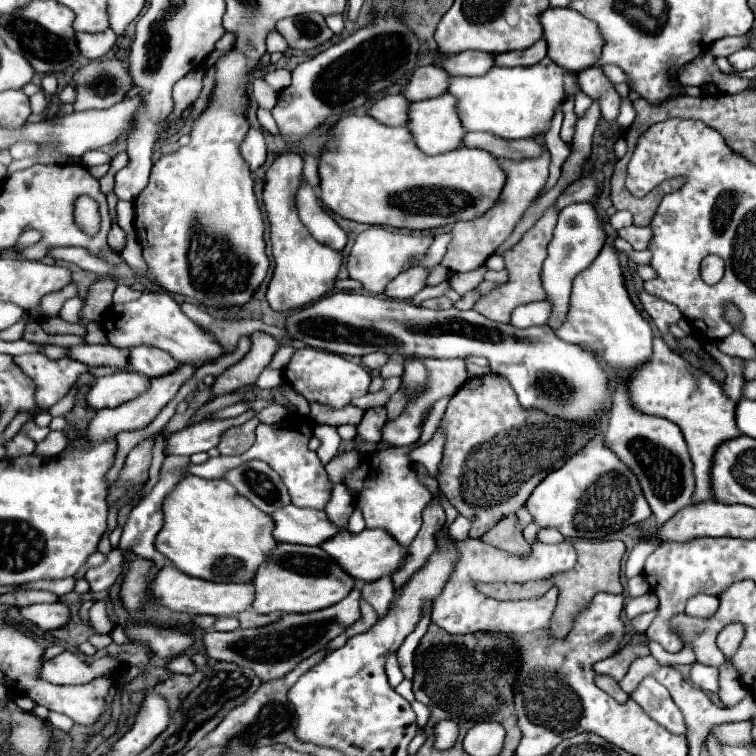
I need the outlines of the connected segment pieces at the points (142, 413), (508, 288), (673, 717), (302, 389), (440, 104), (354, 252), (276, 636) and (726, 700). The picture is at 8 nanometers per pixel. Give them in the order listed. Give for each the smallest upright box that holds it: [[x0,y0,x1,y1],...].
[[85,364,197,442],[473,204,557,322],[631,678,685,734],[283,348,371,408],[407,94,465,154],[347,226,433,294],[205,586,361,682],[719,678,747,708]]

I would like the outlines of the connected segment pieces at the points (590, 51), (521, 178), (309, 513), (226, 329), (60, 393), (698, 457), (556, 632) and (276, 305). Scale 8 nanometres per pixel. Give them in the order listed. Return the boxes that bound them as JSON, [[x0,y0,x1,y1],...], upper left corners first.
[[539,8,603,72],[441,152,551,272],[271,504,339,546],[181,302,287,354],[13,353,87,427],[625,336,741,502],[549,538,625,640],[263,152,343,312]]

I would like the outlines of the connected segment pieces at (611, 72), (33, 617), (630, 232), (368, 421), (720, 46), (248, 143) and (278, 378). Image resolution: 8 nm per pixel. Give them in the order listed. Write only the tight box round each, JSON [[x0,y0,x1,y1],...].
[[604,65,627,84],[21,600,71,630],[617,226,651,250],[357,408,387,444],[711,34,749,56],[239,128,267,170],[257,370,283,390]]

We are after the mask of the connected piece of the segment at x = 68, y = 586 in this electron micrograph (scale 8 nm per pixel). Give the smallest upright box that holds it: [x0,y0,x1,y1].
[17,578,75,598]

